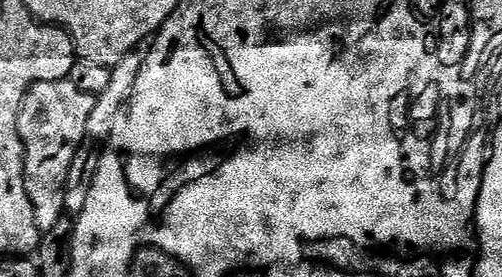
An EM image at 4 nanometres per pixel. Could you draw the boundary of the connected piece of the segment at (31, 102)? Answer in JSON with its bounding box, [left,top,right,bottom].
[19,80,97,232]

